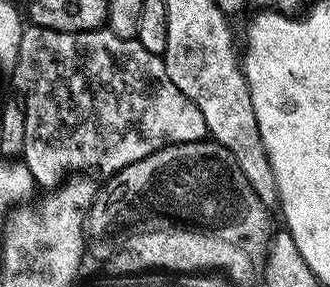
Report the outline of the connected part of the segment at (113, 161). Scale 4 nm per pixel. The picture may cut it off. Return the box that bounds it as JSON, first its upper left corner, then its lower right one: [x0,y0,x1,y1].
[16,24,210,190]

